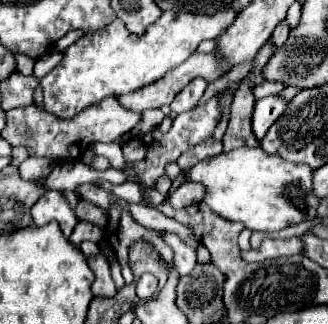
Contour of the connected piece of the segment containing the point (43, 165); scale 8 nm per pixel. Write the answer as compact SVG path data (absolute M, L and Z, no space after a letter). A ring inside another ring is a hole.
M47 156L27 158L19 166L19 172L21 172L23 180L39 180L39 178L45 178L45 176L49 176L51 170L53 170L53 160L47 158Z

